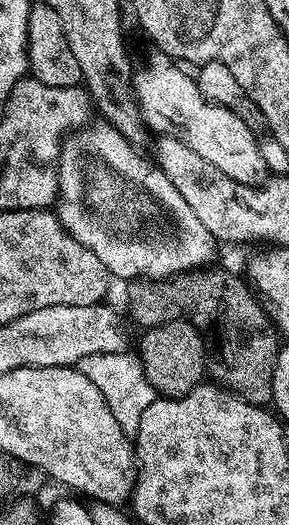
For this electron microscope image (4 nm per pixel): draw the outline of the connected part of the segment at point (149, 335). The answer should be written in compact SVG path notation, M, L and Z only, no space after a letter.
M164 322L160 326L150 326L143 331L140 338L140 350L138 357L146 380L162 398L181 398L192 391L195 386L201 385L206 378L206 343L196 327L189 322Z

